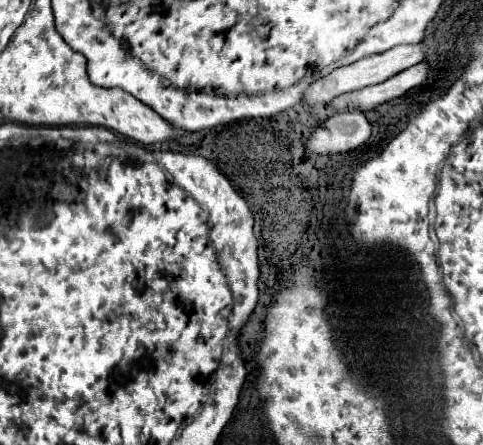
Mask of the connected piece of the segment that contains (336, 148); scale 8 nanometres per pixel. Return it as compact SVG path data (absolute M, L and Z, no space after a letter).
M339 112L335 116L331 116L329 120L325 120L325 124L321 128L315 128L315 132L311 134L307 148L311 152L317 154L341 154L341 152L351 152L355 148L359 148L361 144L365 144L371 136L371 126L365 118L365 114L361 112Z

